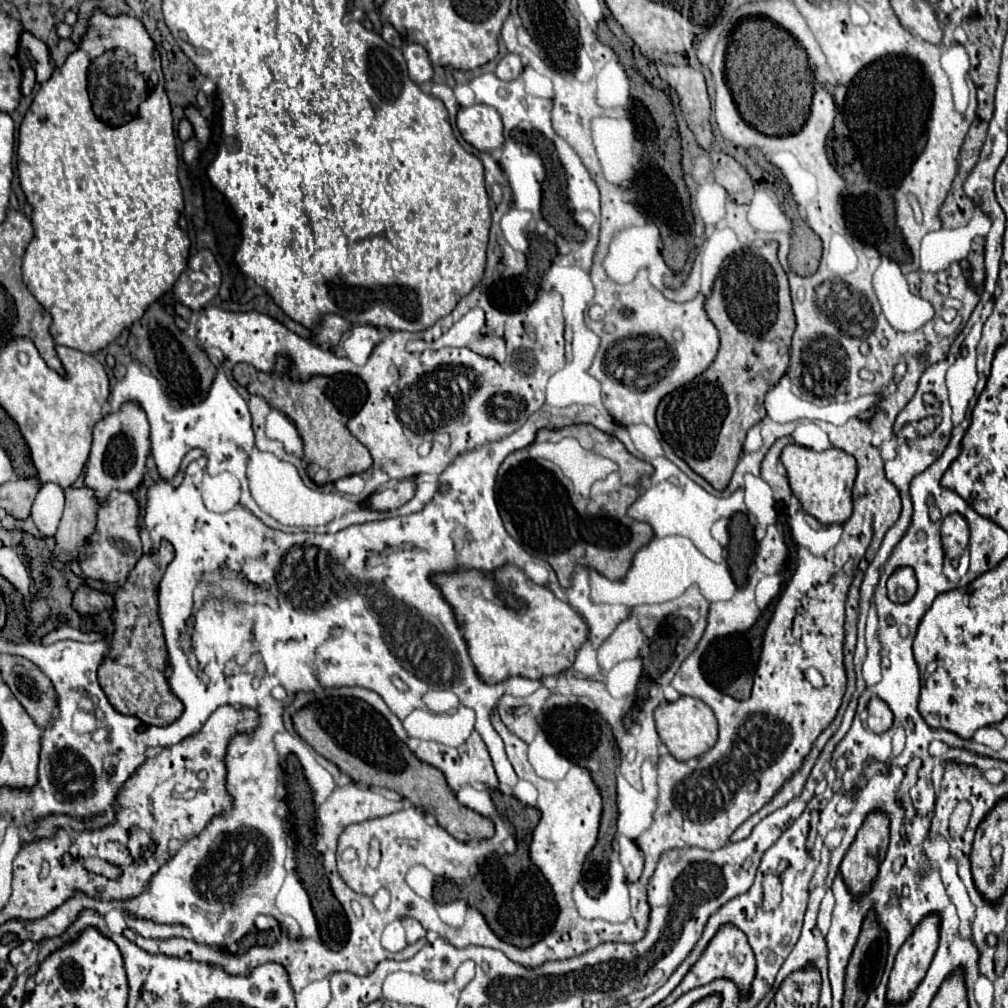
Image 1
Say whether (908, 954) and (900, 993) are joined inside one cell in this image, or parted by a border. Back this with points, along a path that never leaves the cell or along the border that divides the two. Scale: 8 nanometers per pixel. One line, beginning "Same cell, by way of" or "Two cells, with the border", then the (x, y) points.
Same cell, by way of (897, 991)

